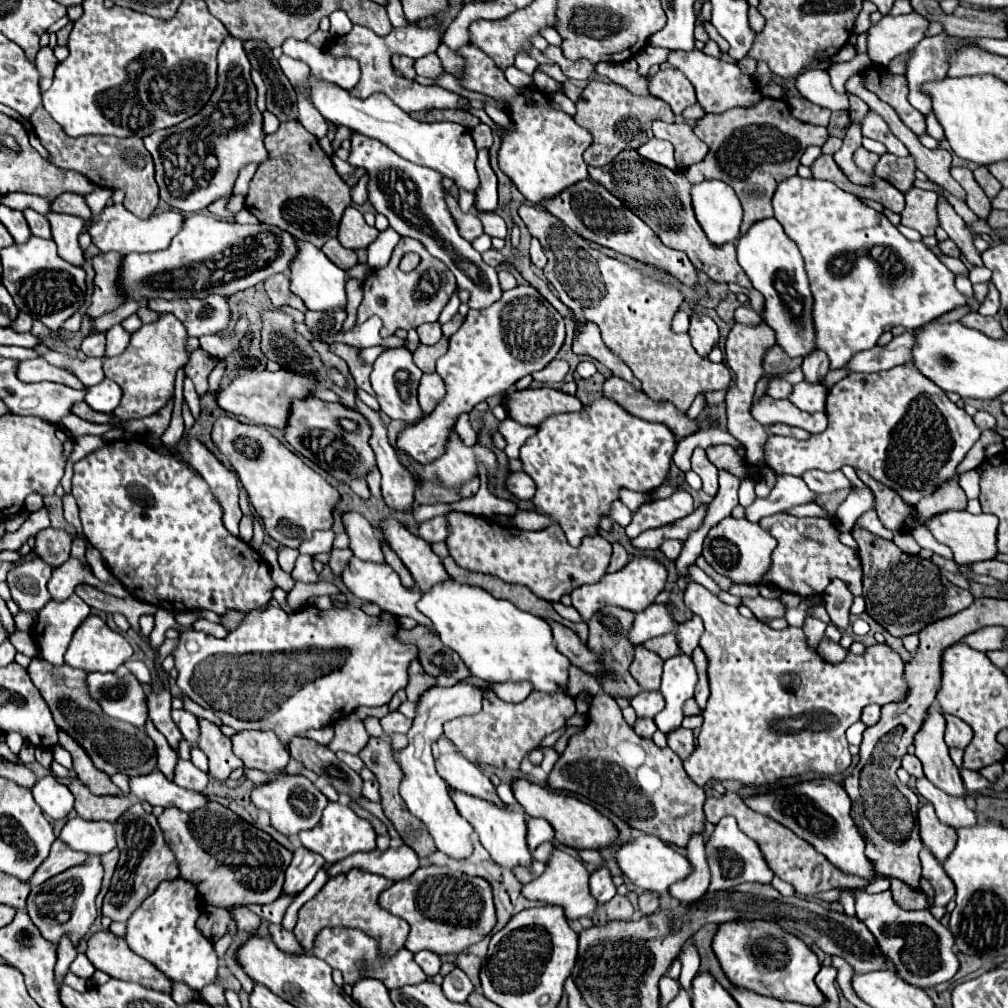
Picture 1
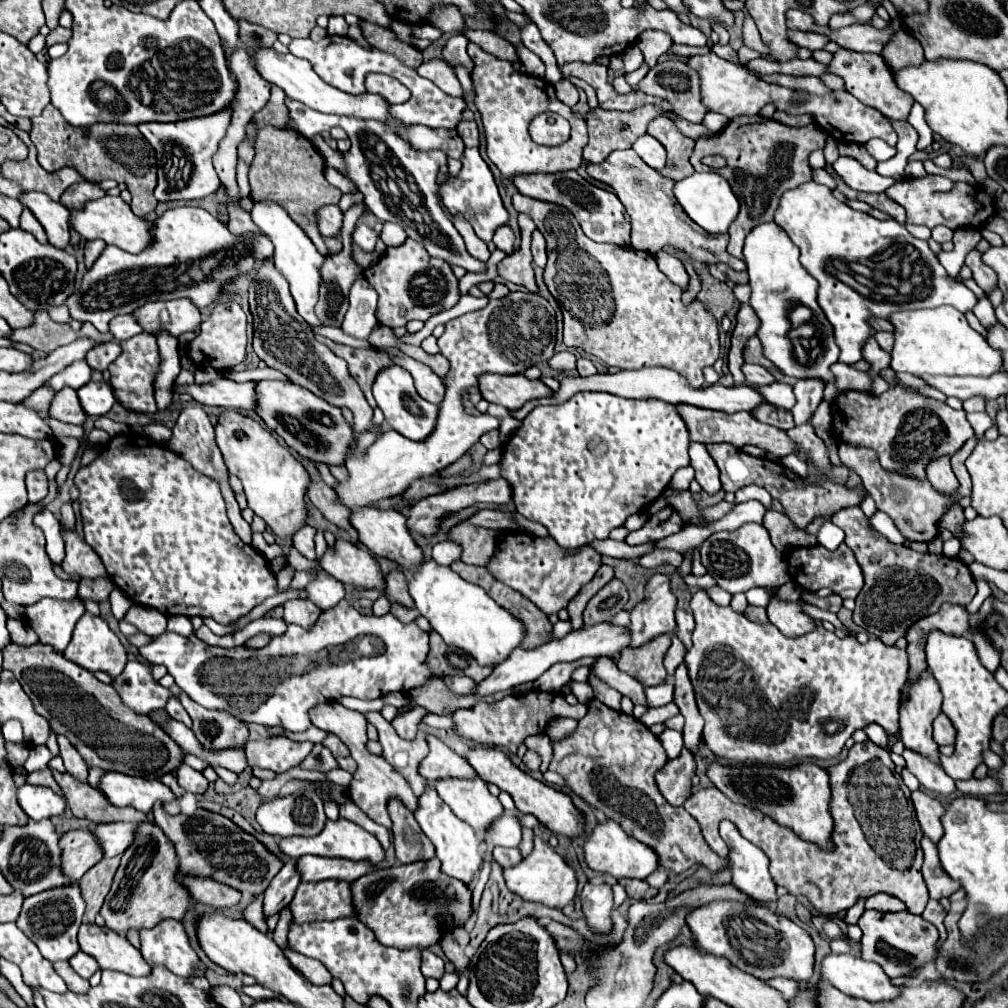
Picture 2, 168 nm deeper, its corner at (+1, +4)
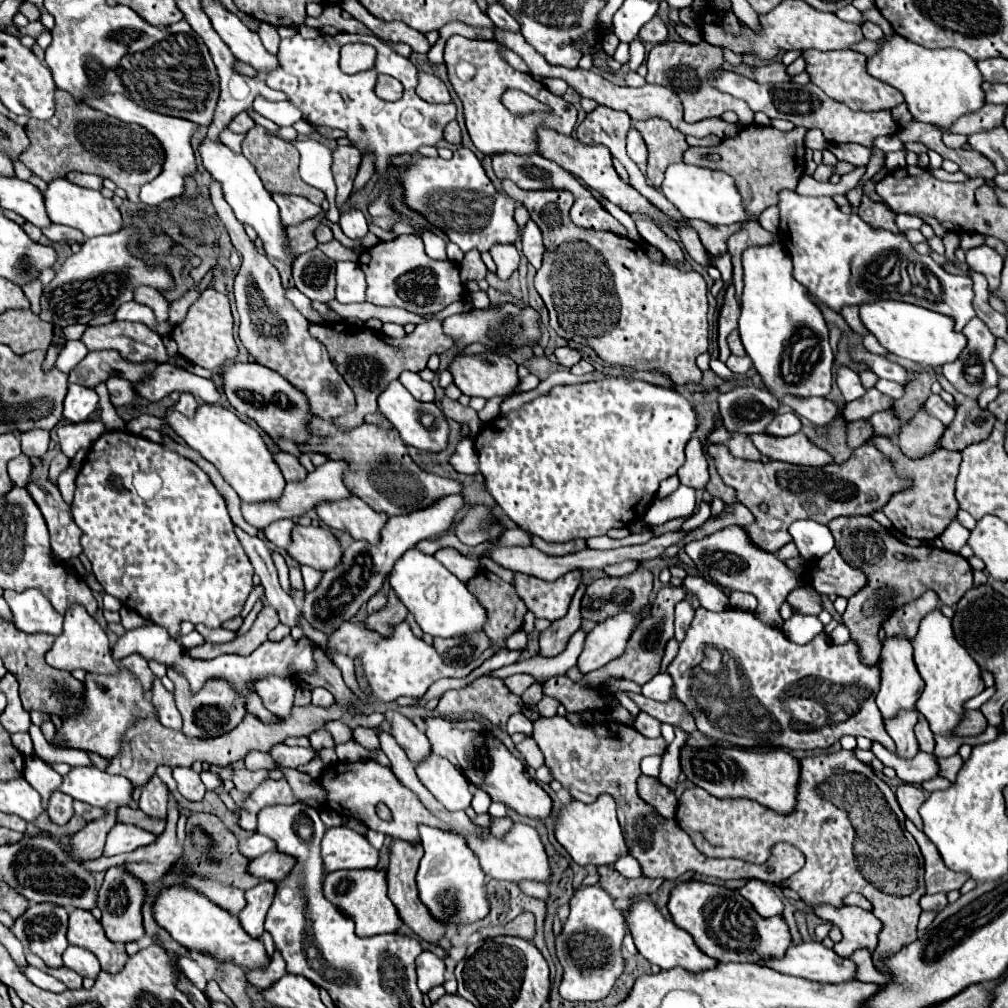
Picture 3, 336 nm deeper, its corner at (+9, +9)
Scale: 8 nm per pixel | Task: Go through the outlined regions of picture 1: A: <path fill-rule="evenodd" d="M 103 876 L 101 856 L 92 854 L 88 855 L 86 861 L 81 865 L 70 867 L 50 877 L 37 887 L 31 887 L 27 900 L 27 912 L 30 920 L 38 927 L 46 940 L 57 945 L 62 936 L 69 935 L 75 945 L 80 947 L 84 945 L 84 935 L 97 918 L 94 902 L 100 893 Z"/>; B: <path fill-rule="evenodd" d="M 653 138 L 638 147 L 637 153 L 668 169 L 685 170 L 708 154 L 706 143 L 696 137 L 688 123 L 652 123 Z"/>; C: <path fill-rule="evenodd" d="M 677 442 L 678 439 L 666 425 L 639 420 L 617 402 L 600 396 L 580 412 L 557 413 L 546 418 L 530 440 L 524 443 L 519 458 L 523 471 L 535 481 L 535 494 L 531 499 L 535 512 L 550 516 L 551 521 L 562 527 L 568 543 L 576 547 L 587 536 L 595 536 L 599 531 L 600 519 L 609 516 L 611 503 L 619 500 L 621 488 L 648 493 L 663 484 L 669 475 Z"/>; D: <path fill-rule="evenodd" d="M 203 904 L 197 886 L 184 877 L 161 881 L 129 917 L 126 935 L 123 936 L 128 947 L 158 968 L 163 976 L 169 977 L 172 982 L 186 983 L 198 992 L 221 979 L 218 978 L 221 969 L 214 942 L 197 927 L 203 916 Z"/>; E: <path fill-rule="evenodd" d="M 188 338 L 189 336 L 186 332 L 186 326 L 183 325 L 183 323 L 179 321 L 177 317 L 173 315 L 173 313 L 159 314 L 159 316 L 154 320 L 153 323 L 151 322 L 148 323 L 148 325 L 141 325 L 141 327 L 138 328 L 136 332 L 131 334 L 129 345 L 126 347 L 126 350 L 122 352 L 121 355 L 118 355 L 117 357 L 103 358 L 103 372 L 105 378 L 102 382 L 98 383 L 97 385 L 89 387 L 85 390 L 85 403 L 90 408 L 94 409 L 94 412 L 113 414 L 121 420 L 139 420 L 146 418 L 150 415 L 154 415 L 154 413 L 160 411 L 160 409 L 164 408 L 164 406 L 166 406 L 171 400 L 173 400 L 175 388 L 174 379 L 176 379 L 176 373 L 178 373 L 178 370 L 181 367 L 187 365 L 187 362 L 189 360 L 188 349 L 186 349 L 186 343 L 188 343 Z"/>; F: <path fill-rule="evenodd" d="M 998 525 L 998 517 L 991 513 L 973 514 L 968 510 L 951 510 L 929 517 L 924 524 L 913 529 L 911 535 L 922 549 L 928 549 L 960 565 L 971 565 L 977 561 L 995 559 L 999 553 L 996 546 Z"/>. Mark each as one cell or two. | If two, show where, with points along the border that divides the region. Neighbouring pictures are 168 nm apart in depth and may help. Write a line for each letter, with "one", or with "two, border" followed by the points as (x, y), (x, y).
A: one
B: two, border (653, 138), (664, 139), (673, 147), (673, 156), (679, 169)
C: one
D: one
E: two, border (105, 378), (113, 380), (121, 389), (121, 398), (113, 413)
F: two, border (923, 524), (940, 543), (945, 544), (952, 551), (953, 559)

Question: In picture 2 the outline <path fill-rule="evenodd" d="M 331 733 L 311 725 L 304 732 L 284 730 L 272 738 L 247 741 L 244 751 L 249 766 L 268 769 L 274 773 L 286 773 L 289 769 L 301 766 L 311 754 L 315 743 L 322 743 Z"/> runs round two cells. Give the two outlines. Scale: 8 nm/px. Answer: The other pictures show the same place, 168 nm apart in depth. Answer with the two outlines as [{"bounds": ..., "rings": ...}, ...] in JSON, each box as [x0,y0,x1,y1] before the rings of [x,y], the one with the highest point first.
[{"bounds":[276,725,331,743],"rings":[[[311,725],[306,731],[304,732],[292,732],[284,730],[282,733],[276,734],[276,736],[285,736],[291,741],[295,742],[304,742],[304,741],[310,741],[310,743],[322,743],[323,739],[325,737],[328,737],[331,733],[327,733],[326,731],[321,731],[321,729],[317,729],[315,725]]]},{"bounds":[244,736,314,773],"rings":[[[285,736],[247,741],[244,751],[249,766],[268,769],[274,773],[286,773],[289,769],[301,766],[311,754],[314,744],[310,741],[295,742]]]}]

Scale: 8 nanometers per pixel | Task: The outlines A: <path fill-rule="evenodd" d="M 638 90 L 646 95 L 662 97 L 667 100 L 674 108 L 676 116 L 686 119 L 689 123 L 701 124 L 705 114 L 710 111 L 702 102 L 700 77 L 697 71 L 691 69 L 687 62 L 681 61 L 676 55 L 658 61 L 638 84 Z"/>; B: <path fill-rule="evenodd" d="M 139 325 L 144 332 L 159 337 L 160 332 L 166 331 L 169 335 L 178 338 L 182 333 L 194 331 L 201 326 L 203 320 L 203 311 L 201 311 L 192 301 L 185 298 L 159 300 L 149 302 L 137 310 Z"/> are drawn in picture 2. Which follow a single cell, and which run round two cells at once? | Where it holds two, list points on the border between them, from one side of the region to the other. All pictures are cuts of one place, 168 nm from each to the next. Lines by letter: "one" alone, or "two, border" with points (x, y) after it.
A: one
B: one

